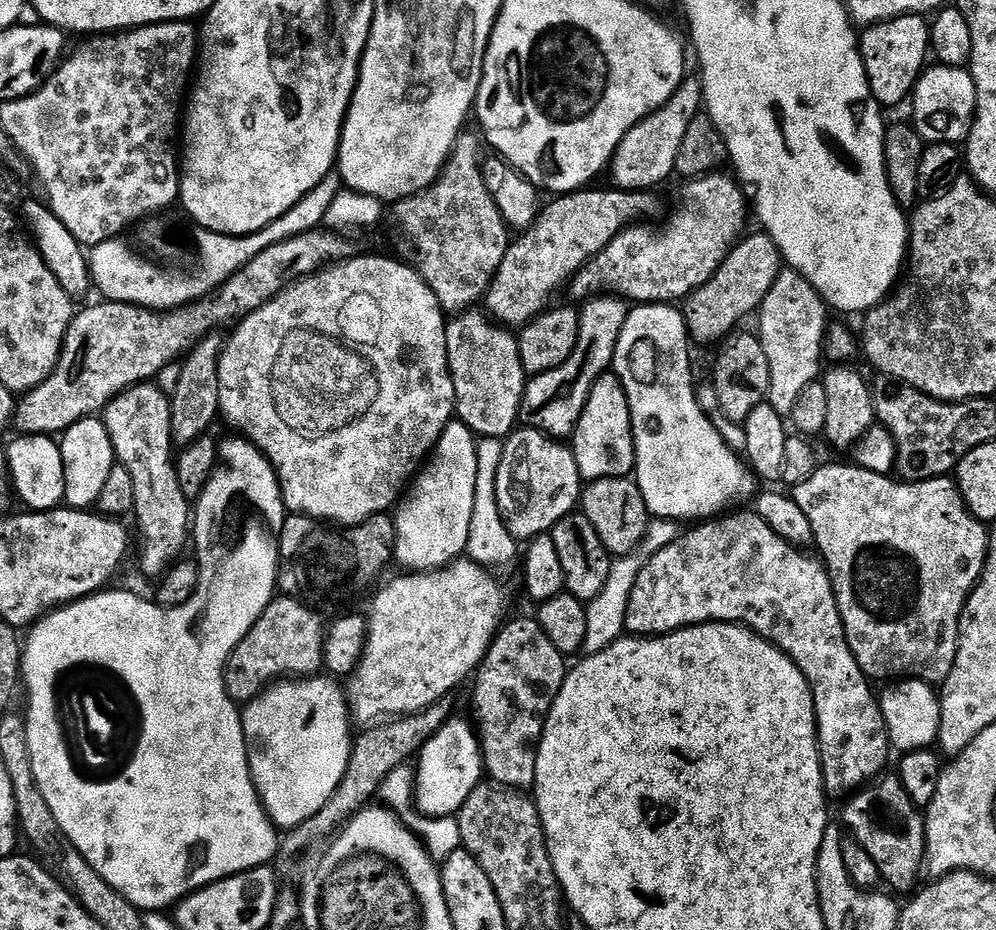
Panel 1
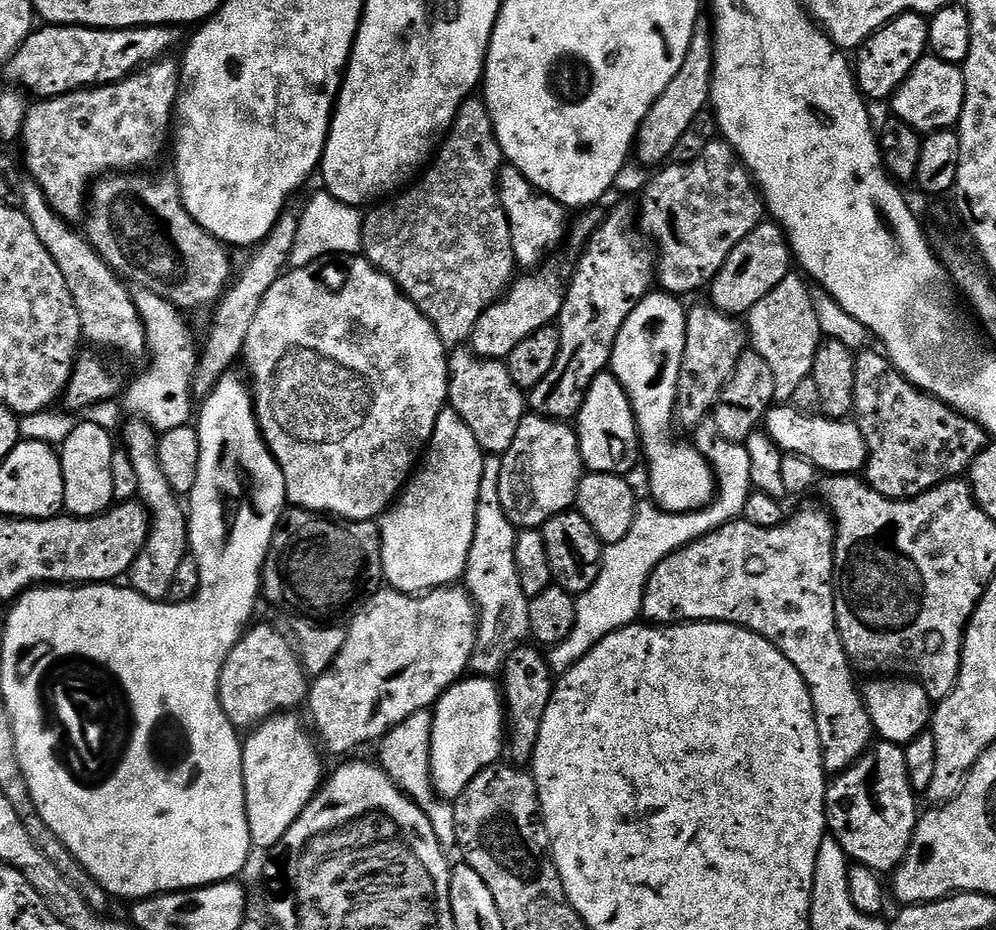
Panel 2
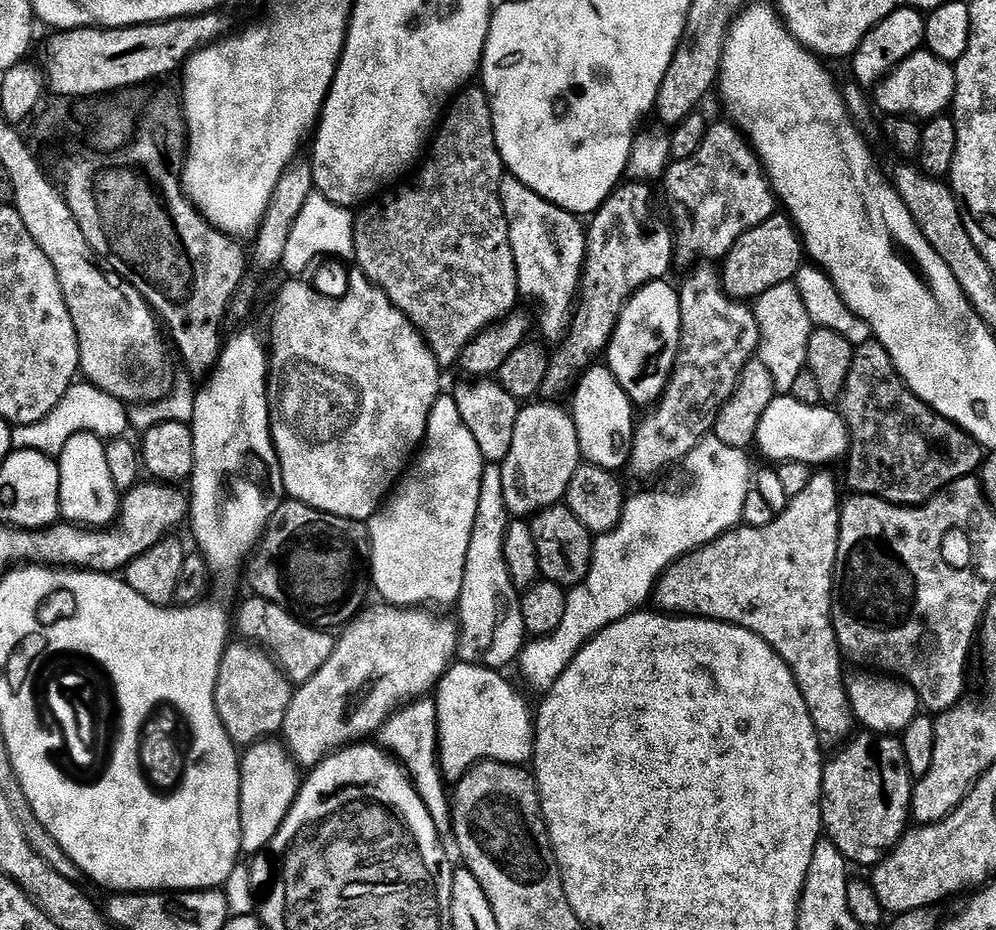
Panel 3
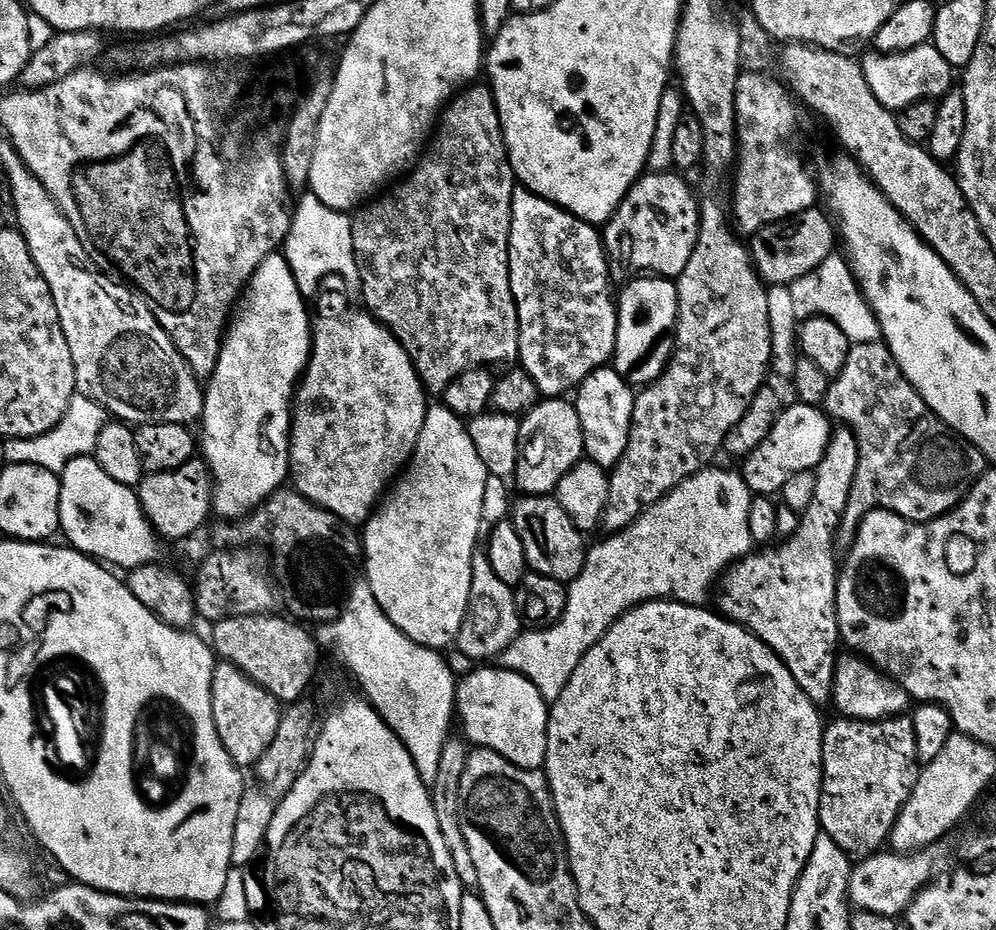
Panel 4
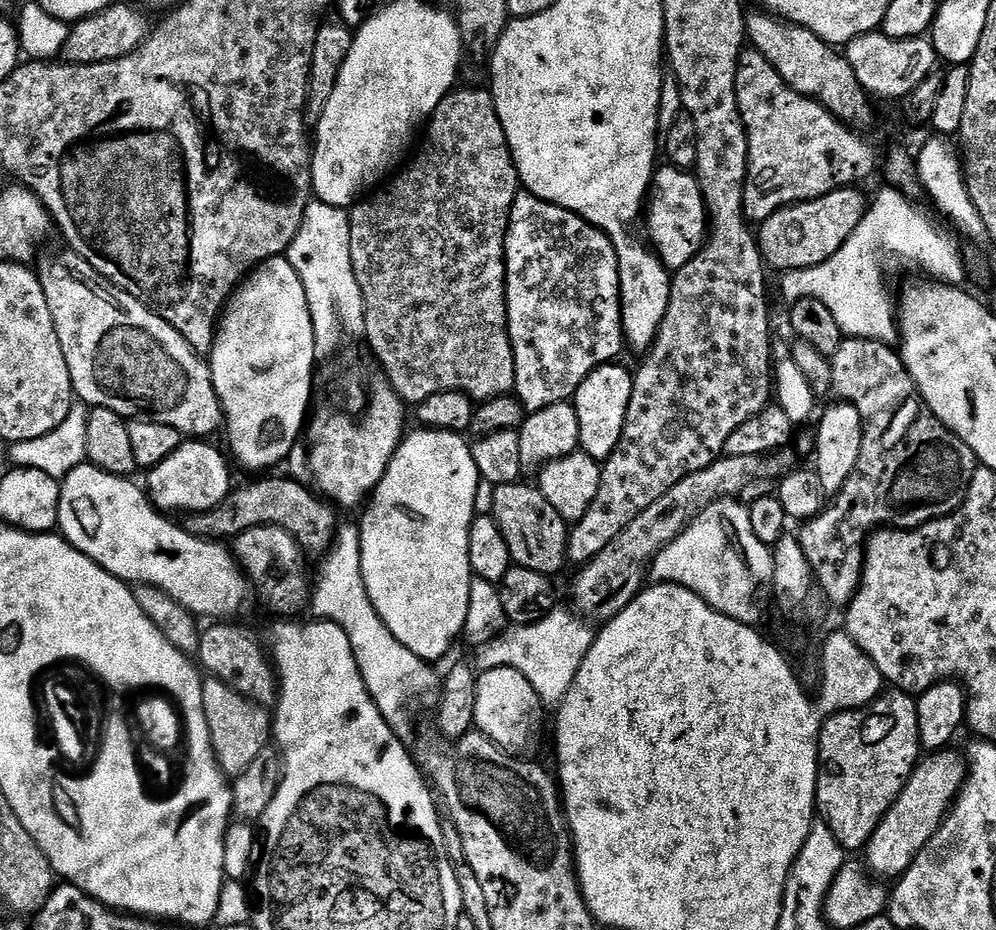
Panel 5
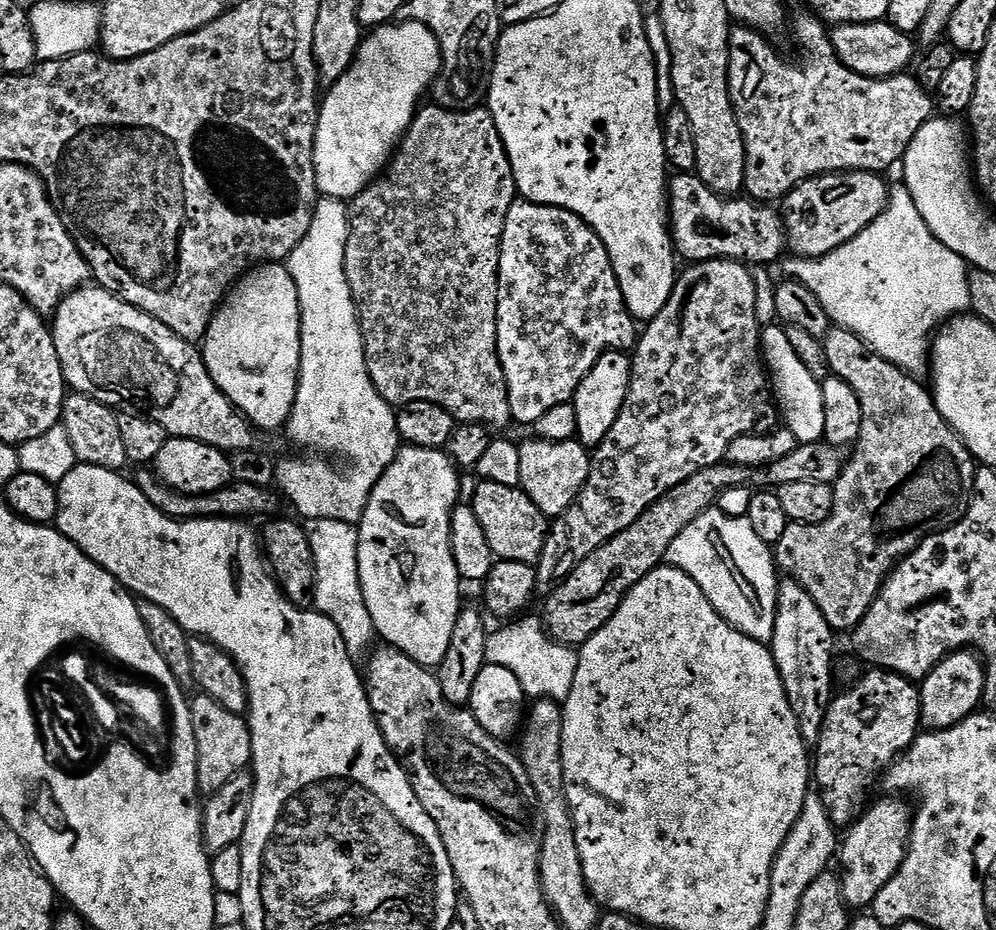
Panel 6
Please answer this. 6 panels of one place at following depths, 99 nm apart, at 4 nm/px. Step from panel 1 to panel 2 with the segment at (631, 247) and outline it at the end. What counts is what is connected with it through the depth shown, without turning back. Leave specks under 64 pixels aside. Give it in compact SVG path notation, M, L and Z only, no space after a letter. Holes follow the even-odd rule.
M723 138L712 140L694 162L672 162L660 171L664 170L645 186L640 196L638 228L653 240L658 253L654 276L659 287L677 298L685 298L699 288L709 287L731 251L765 219L766 205L752 173Z

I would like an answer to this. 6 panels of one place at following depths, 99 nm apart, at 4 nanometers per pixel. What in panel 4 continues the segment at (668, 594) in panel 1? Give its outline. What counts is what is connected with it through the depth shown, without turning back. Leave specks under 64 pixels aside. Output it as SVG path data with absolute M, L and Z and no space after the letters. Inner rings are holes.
M840 426L831 433L831 440L825 456L821 462L814 469L816 475L817 485L814 486L814 494L812 501L807 509L802 512L799 517L800 525L797 532L783 542L777 543L775 546L764 546L759 550L753 550L744 557L743 560L737 560L731 568L725 571L722 579L718 584L718 596L720 592L720 608L718 607L719 615L729 619L734 624L741 624L747 632L751 632L762 643L766 644L770 651L780 659L780 661L787 666L790 674L794 674L794 682L798 682L807 696L813 700L818 706L825 706L824 704L831 705L833 703L832 691L835 686L835 666L838 657L838 650L836 647L841 647L842 641L840 638L840 627L838 626L838 614L836 613L836 582L838 579L838 560L836 564L836 552L838 553L838 533L840 530L840 519L844 517L844 511L848 505L850 498L850 490L854 486L854 474L858 470L858 442L856 436L853 434L852 429L847 426Z

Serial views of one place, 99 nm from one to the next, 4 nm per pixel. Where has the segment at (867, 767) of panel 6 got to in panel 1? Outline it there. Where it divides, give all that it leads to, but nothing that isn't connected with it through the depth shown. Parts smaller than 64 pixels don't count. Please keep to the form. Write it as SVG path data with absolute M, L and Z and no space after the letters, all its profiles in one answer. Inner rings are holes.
M881 775L847 801L849 804L844 808L843 827L848 827L852 831L849 832L851 839L858 841L869 852L870 858L874 858L881 881L885 885L889 884L893 893L911 893L917 887L915 884L919 882L920 872L922 876L924 868L924 817L910 794L906 794L906 786L902 786L899 775L888 775Z

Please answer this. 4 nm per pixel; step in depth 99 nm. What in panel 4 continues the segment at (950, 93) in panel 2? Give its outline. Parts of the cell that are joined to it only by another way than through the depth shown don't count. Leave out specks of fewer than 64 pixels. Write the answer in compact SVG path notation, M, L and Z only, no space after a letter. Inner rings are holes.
M931 42L905 52L871 55L863 57L864 73L866 82L870 82L870 90L874 90L874 98L878 98L882 106L899 110L919 100L943 98L947 92L953 91L954 70Z

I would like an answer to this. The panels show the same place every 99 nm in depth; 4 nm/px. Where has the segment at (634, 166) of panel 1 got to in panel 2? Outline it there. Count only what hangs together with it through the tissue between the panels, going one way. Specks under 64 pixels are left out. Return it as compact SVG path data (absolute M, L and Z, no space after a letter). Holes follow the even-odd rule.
M701 18L696 21L696 29L690 42L690 50L686 50L682 70L674 74L674 82L670 82L670 86L662 90L636 131L634 156L644 164L663 165L671 157L674 146L678 146L678 138L686 134L690 122L694 122L694 118L698 118L698 114L709 107L712 98L712 33L709 21L707 24L706 20Z

